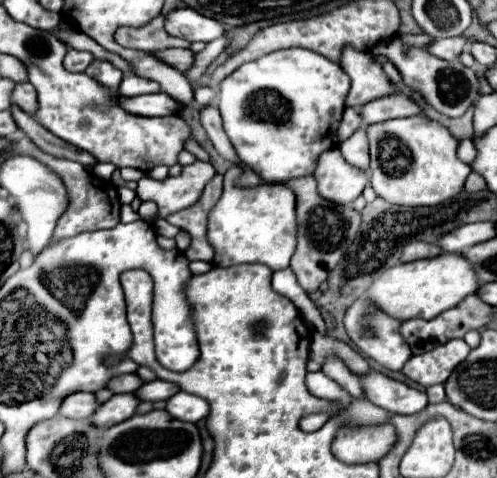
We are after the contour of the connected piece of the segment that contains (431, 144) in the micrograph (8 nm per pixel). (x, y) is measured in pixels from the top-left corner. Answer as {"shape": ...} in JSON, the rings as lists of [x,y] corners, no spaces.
{"shape":[[[418,114],[372,124],[366,132],[370,140],[372,188],[390,204],[436,206],[464,190],[464,182],[472,170],[456,156],[458,140],[438,122]]]}

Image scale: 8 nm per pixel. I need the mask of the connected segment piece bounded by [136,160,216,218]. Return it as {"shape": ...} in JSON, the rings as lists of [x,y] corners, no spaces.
{"shape":[[[196,160],[194,164],[184,166],[178,176],[174,176],[174,178],[168,176],[162,182],[144,176],[138,182],[136,194],[140,196],[140,200],[154,200],[158,204],[160,216],[166,218],[172,212],[192,206],[200,198],[204,184],[214,174],[216,172],[214,172],[212,164]]]}

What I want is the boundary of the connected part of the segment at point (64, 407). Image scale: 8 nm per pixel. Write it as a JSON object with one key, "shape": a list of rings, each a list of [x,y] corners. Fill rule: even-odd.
{"shape":[[[76,392],[72,396],[66,396],[60,404],[60,416],[64,418],[72,418],[72,420],[86,420],[94,414],[94,410],[98,408],[94,394],[90,392]]]}

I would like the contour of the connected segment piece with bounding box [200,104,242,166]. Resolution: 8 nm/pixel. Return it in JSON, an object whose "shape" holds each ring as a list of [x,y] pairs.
{"shape":[[[210,104],[210,106],[202,108],[200,110],[200,120],[202,120],[202,126],[204,126],[208,138],[212,140],[216,152],[222,158],[226,158],[226,160],[230,160],[230,162],[234,162],[234,164],[240,166],[242,162],[236,156],[236,150],[232,148],[232,144],[230,144],[230,140],[228,140],[228,136],[224,132],[224,128],[222,128],[222,116],[218,112],[218,106],[216,104]]]}

